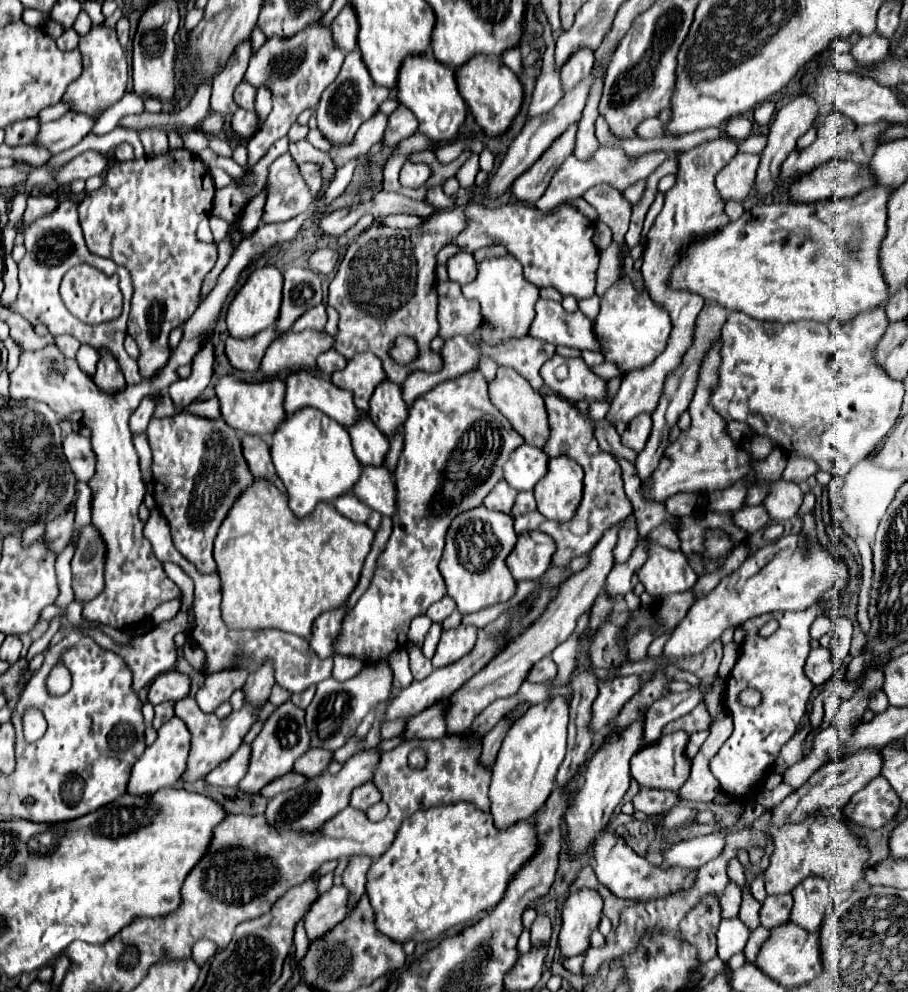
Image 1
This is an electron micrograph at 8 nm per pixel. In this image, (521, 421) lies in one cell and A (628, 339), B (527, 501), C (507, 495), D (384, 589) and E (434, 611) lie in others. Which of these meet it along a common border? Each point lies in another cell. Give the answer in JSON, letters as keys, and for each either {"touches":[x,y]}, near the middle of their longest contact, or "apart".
{"A":"apart","B":"apart","C":"apart","D":{"touches":[502,414]},"E":"apart"}

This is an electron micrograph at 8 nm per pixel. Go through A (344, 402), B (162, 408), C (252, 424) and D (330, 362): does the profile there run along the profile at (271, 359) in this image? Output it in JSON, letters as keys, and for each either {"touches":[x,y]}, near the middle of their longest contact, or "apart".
{"A":{"touches":[297,370]},"B":"apart","C":{"touches":[274,376]},"D":{"touches":[319,355]}}

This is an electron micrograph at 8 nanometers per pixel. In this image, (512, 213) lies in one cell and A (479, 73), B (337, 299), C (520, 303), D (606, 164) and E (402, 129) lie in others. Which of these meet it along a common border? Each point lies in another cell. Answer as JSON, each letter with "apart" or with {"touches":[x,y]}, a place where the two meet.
{"A":"apart","B":{"touches":[467,220]},"C":{"touches":[522,271]},"D":{"touches":[545,211]},"E":"apart"}

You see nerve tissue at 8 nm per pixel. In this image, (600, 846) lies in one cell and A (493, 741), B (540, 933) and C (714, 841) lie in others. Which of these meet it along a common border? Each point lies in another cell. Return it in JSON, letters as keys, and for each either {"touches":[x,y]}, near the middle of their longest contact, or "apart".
{"A":"apart","B":"apart","C":{"touches":[675,867]}}

